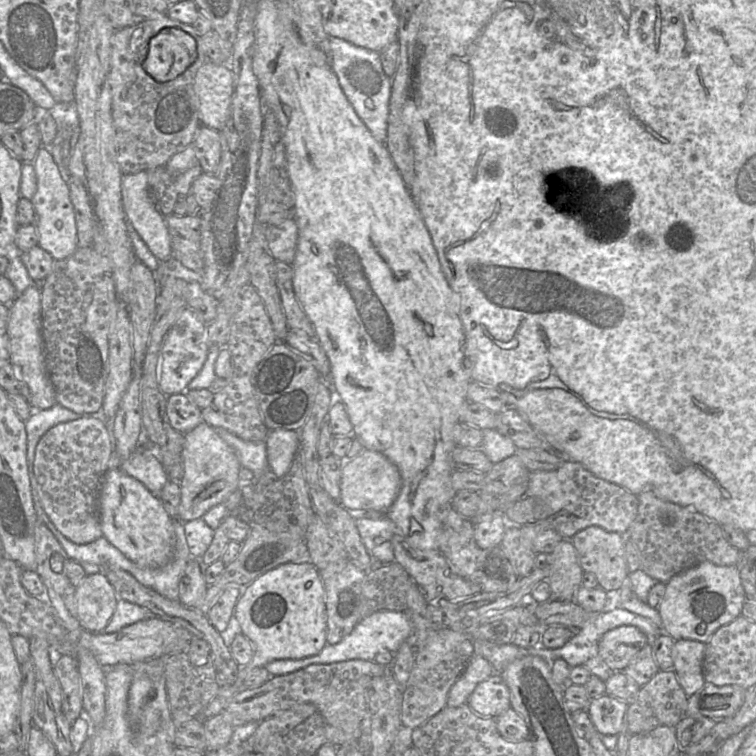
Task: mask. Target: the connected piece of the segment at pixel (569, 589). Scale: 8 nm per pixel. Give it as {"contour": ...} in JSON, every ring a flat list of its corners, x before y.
{"contour":[[562,539,549,555,549,582,553,598,574,601,575,593,582,584,583,569,576,549,570,539]]}

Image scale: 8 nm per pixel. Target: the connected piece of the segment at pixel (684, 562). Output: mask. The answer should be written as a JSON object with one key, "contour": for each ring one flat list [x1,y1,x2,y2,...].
{"contour":[[644,491,637,495,638,513,629,527,626,537,632,540,641,552,641,570,660,583,667,583,673,576,699,565,711,562,718,566,737,565,742,551,734,548,724,537,722,526,690,508,658,498,651,491]]}

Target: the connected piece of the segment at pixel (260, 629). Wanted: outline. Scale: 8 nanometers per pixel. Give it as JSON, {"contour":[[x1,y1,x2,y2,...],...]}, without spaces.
{"contour":[[303,559,295,562,281,564,266,572,247,585,237,600,233,616,244,634,253,645,253,658,246,665,238,665,237,678,230,686,220,687,216,696,204,708,201,715,196,717,201,720,211,718,223,712,227,704,239,693,247,674,255,667,264,667,269,662,278,659,301,659,321,652,327,644,327,612,325,602,325,589,317,567]]}

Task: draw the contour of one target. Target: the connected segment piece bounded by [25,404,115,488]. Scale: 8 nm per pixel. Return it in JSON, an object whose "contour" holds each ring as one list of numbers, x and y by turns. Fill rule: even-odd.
{"contour":[[59,404,44,409,34,410,30,417,25,421,25,430,27,436,27,469,32,488,37,488,34,476,33,463,35,458,35,449,41,437,53,426,79,419,81,417,98,418,105,423,110,435,110,441,114,450,114,437,112,434,113,420,106,419,101,410,92,414,77,414]]}

